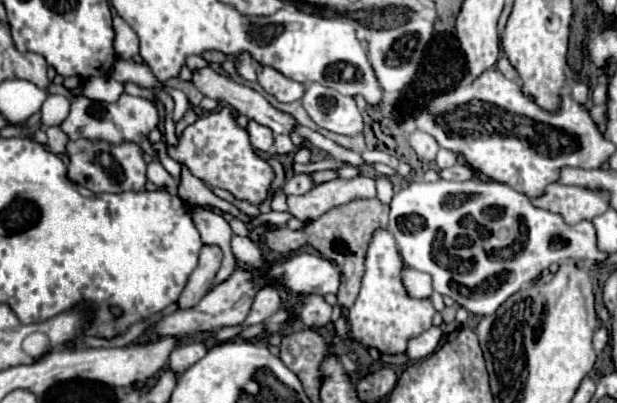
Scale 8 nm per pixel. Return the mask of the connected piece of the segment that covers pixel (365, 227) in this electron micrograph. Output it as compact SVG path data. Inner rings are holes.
M352 199L346 205L332 207L318 219L306 223L302 229L288 229L280 227L266 233L266 245L274 253L292 253L304 245L312 245L324 259L332 261L340 269L340 291L338 291L338 303L342 307L350 307L356 301L356 295L360 291L362 275L364 275L364 259L366 251L370 247L370 241L378 229L388 227L388 213L390 205L382 203L380 199Z

